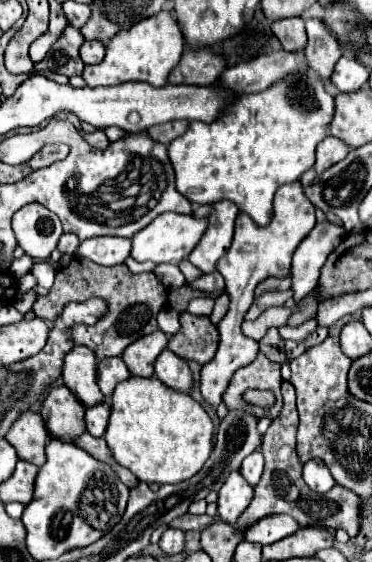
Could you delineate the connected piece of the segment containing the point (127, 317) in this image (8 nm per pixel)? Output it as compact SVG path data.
M74 258L66 268L60 268L56 272L56 282L50 288L48 296L38 296L32 306L32 312L38 318L42 318L44 322L54 324L60 318L64 306L68 306L72 302L82 302L82 300L88 300L94 296L106 300L106 304L108 304L108 312L100 318L100 324L70 326L66 330L66 334L70 336L70 340L74 344L88 346L96 354L98 360L108 358L108 356L120 356L128 344L158 330L156 314L166 304L164 284L152 272L132 274L126 268L126 264L98 266L98 264L90 262L88 258Z

